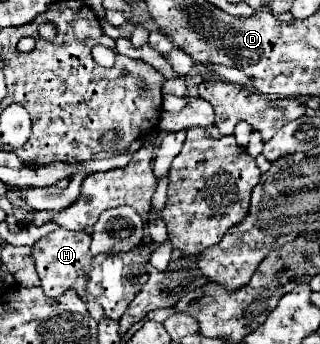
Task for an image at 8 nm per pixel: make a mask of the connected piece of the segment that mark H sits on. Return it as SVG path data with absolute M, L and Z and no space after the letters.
M58 229L48 233L34 243L34 263L42 289L46 295L62 295L62 291L74 289L84 303L98 303L104 307L106 317L120 319L126 307L132 303L134 295L142 289L142 283L148 279L146 263L148 255L140 249L122 253L122 255L90 255L88 233L86 231L66 231Z

